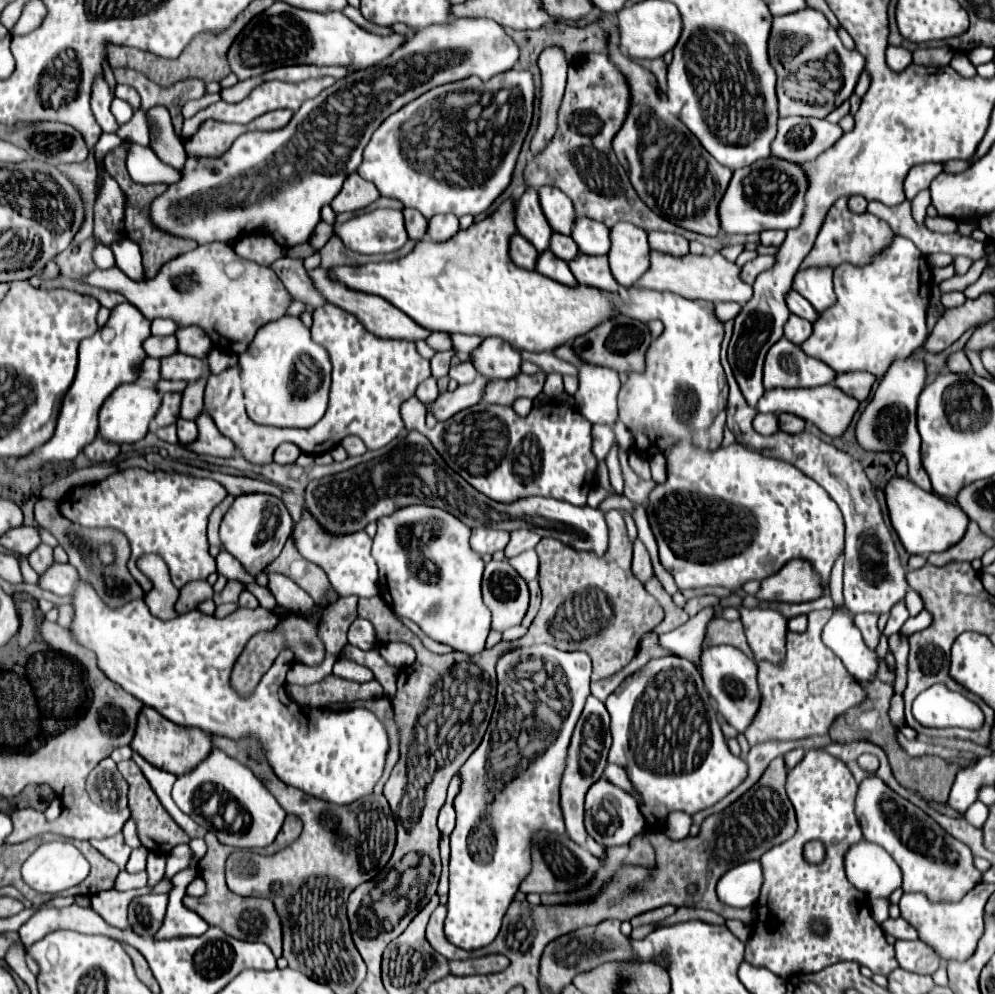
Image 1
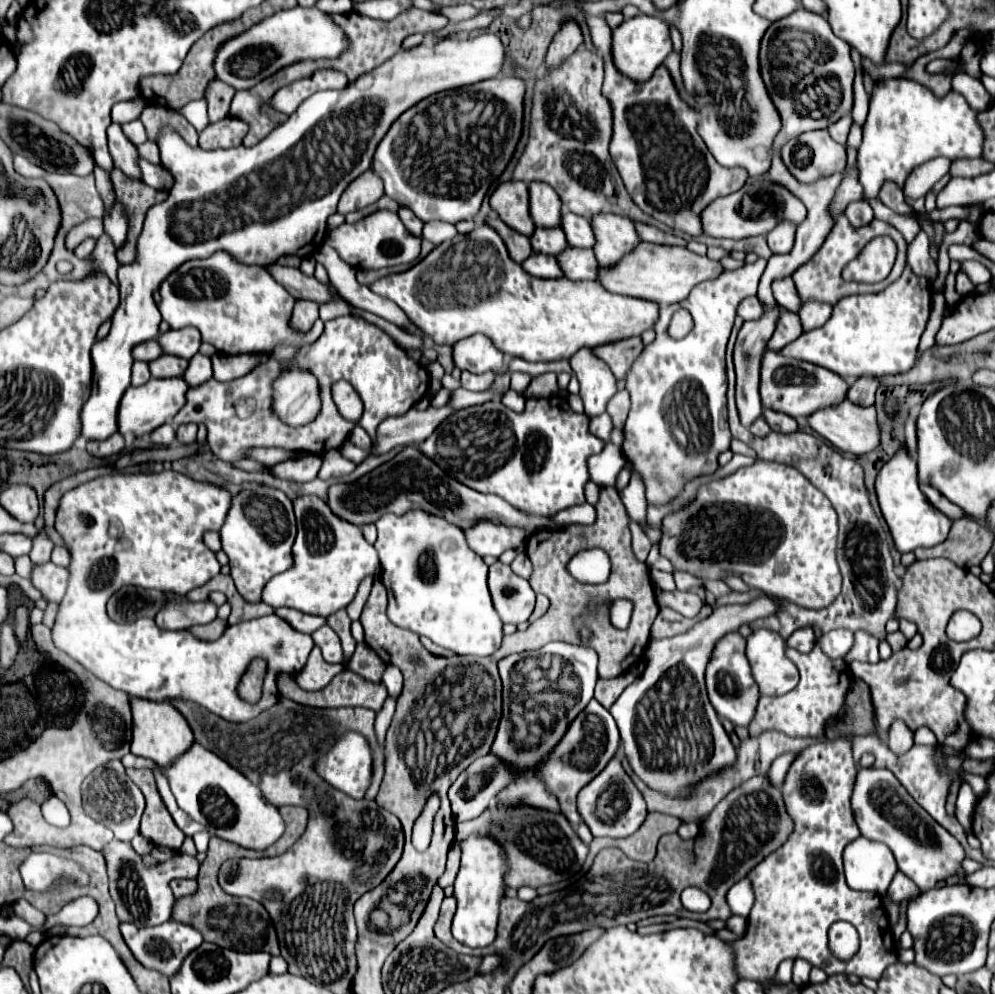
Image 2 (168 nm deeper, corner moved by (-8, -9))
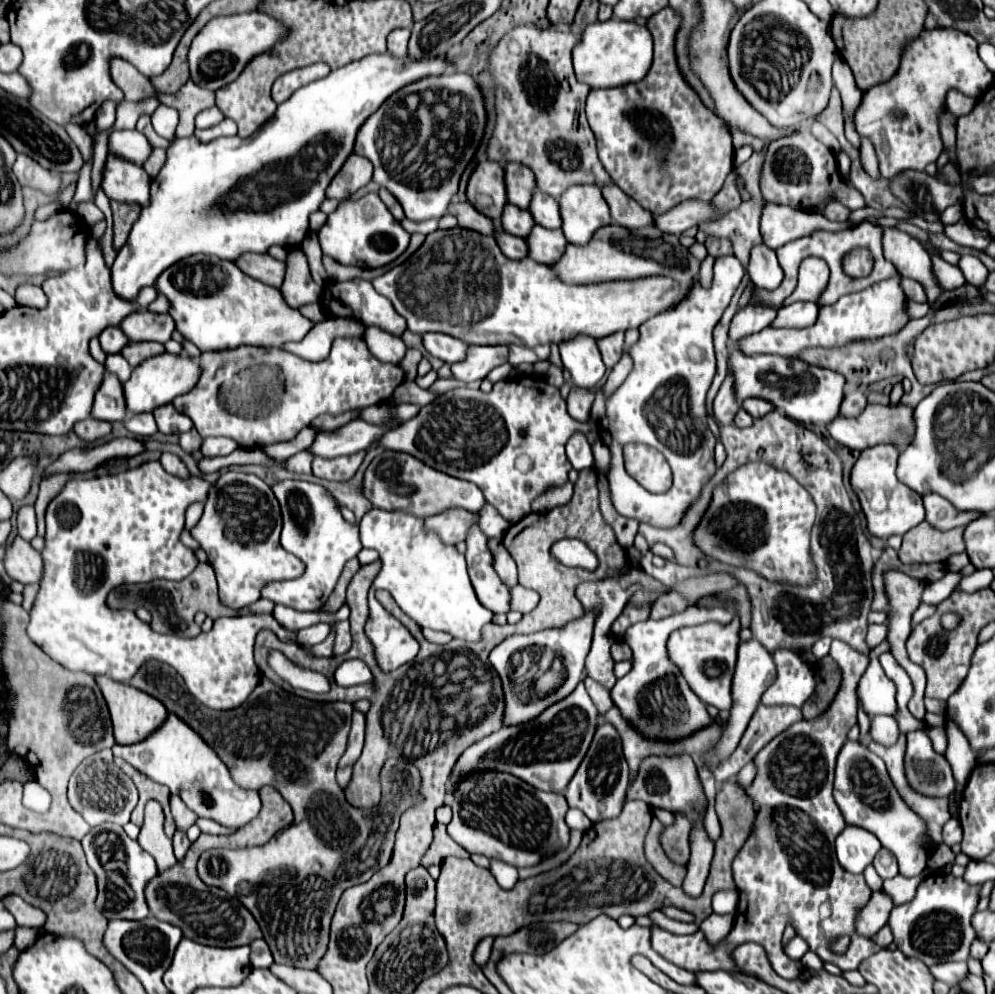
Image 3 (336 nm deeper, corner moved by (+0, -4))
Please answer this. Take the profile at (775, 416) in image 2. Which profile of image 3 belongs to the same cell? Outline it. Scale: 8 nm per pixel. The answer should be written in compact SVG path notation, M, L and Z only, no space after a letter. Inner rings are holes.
M748 398L742 406L748 414L752 414L752 418L762 418L764 414L768 414L774 408L770 402L766 402L762 398Z

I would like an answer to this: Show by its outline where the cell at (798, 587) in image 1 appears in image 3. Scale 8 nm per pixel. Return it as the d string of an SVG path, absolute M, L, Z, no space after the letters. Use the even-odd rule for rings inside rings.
M690 606L684 612L672 614L668 618L660 620L642 620L634 626L630 626L624 634L624 642L632 648L632 670L616 680L616 686L612 688L612 700L620 708L622 716L630 720L642 734L652 738L666 738L676 740L684 738L712 722L712 718L706 712L706 706L696 698L696 694L690 690L686 680L682 678L680 670L668 660L666 654L666 640L670 632L682 628L682 626L698 626L706 622L718 622L718 624L730 624L732 612L724 608L704 610L698 606Z

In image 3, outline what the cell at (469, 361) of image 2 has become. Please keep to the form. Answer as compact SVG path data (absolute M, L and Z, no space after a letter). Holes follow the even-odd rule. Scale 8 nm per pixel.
M432 332L422 334L422 344L432 356L436 356L448 364L460 362L466 354L466 348L468 348L466 342L460 342L452 336L446 336L446 334L432 334Z

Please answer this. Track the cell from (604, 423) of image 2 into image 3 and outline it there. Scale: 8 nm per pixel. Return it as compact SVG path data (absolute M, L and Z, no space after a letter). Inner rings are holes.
M572 386L566 402L568 402L568 414L578 422L586 422L590 416L590 406L594 402L594 390L582 390L578 386Z

